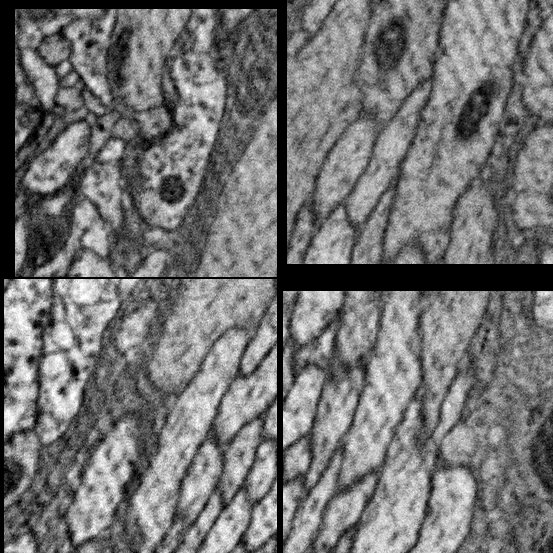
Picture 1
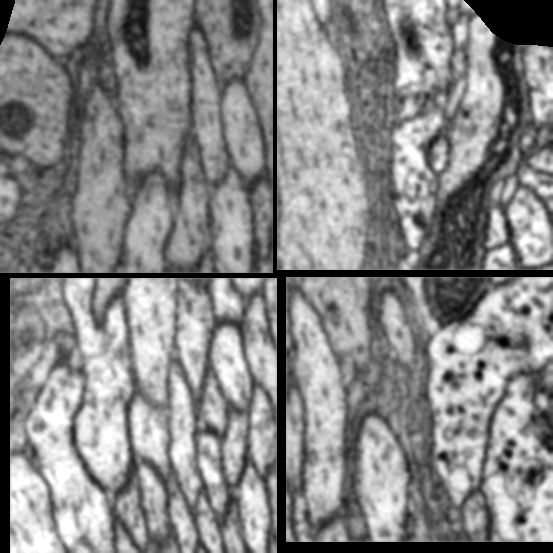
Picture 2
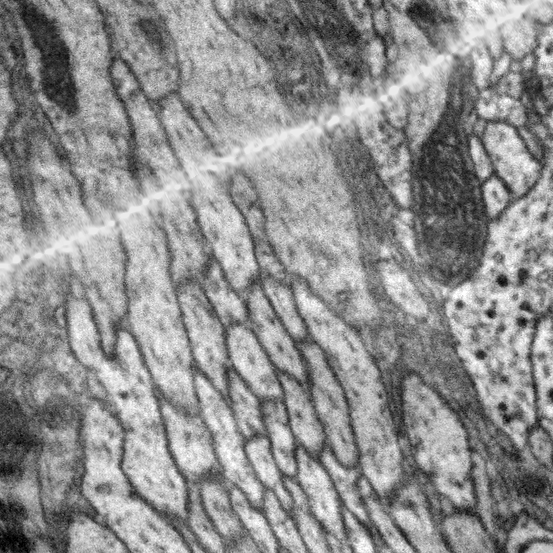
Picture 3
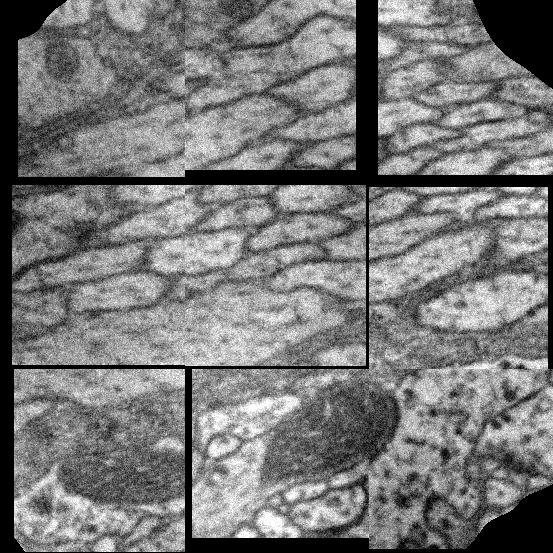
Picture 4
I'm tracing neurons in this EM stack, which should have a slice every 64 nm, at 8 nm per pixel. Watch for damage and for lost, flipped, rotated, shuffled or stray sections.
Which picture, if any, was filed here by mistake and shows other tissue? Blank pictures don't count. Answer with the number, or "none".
none

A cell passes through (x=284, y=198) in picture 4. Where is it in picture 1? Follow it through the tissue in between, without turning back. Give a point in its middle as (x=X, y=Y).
(x=292, y=420)

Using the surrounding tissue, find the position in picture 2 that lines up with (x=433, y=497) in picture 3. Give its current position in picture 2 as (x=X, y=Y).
(x=357, y=525)

